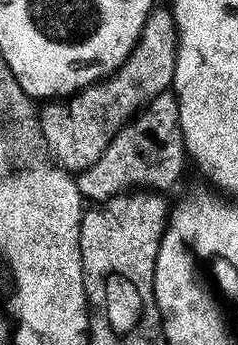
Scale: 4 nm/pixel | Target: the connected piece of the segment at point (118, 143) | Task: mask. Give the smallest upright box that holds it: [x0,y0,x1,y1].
[78,91,185,203]

